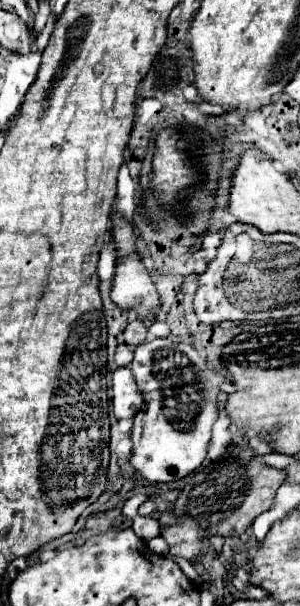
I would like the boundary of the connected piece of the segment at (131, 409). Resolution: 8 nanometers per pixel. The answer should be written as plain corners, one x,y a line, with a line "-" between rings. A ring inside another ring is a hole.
129,367
113,371
113,411
117,419
133,419
143,407
143,393
135,383

